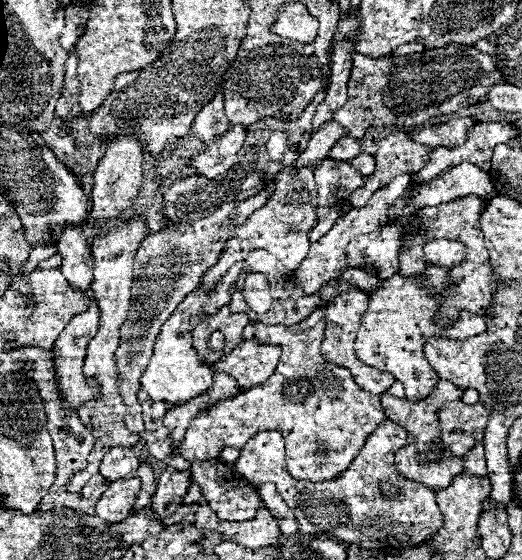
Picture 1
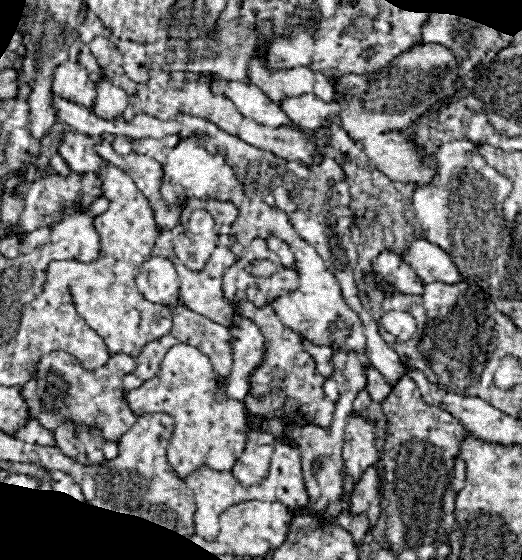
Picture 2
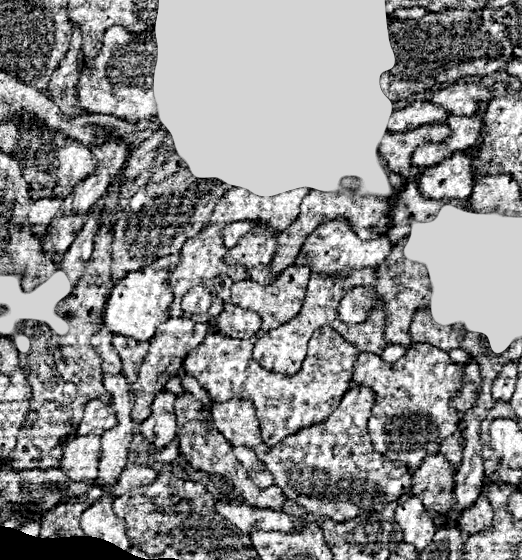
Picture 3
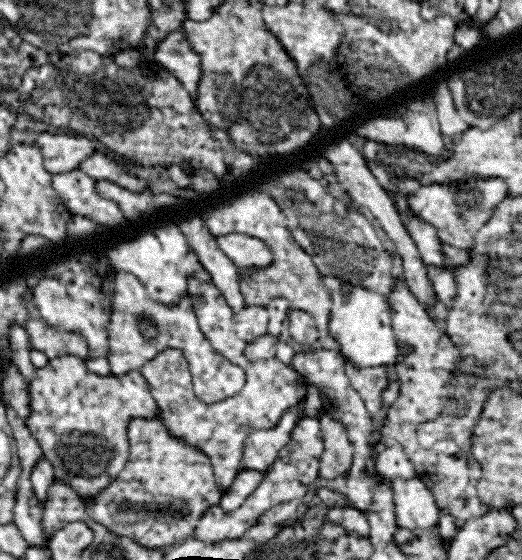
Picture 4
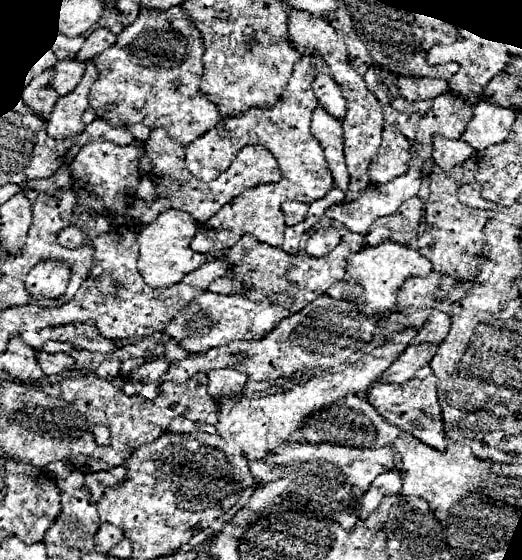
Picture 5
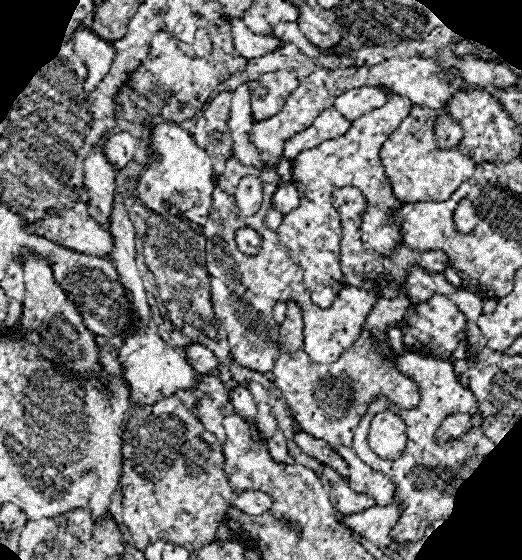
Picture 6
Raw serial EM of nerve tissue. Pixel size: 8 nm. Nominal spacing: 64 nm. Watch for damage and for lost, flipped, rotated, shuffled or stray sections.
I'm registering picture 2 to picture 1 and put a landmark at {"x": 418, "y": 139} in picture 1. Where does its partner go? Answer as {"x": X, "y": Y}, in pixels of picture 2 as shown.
{"x": 369, "y": 462}

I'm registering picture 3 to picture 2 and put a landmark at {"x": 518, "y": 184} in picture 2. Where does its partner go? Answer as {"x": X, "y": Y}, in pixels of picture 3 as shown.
{"x": 112, "y": 17}

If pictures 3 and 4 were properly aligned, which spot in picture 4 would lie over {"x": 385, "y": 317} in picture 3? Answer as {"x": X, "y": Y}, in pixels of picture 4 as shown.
{"x": 112, "y": 331}

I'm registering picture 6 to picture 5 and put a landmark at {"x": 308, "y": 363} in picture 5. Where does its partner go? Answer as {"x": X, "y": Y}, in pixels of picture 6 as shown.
{"x": 160, "y": 281}

